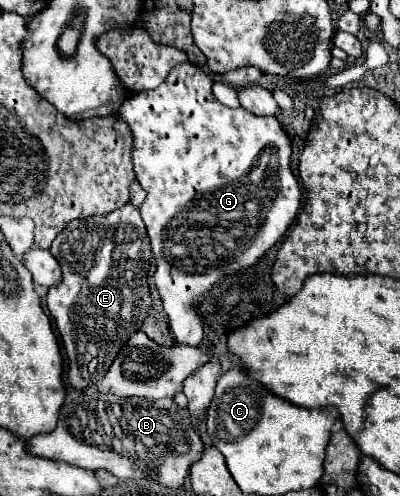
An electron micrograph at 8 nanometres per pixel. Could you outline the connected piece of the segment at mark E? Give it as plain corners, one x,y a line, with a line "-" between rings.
131,203
107,215
93,215
89,219
71,221
51,243
51,255
57,259
63,271
59,285
51,287
47,293
47,309
53,315
65,353
69,361
69,383
75,389
87,389
91,383
101,379
111,367
115,355
125,345
125,341
141,329
141,323
149,315
151,295
149,295
149,265
151,265
151,245
147,239
145,223
139,209

